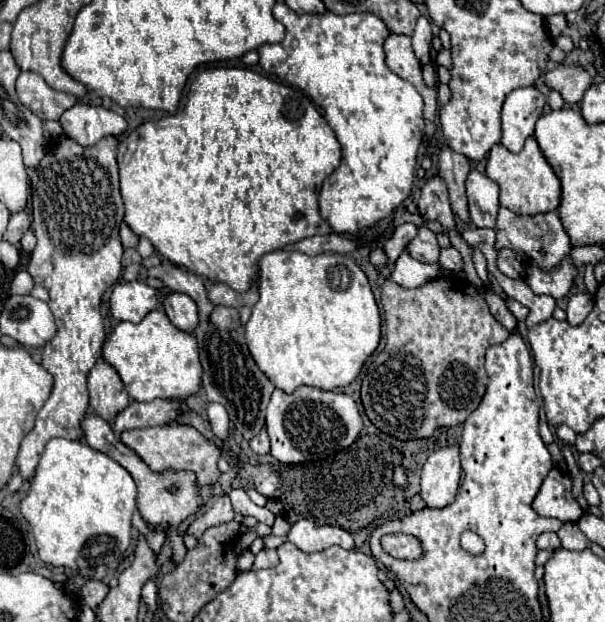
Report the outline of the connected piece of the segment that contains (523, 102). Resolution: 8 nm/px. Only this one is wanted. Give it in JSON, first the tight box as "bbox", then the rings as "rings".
{"bbox":[501,87,545,153],"rings":[[[521,87],[511,91],[501,111],[503,125],[501,145],[505,145],[511,153],[519,153],[527,137],[533,135],[535,121],[543,113],[543,105],[545,97],[535,87]]]}

